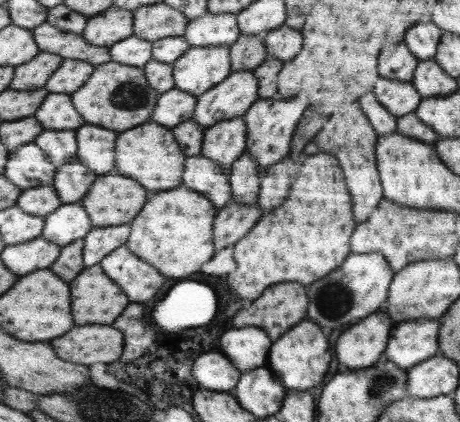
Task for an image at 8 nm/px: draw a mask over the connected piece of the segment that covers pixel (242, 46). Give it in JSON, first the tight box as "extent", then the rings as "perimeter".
{"extent":[230,35,266,71],"perimeter":[[[242,35],[230,46],[231,71],[253,71],[266,57],[263,35]]]}

